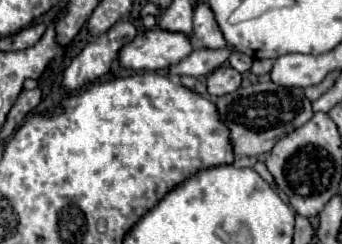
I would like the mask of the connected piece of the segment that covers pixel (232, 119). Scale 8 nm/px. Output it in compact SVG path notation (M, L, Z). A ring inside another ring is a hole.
M256 82L248 88L224 94L216 100L216 108L222 124L230 130L230 144L236 156L268 154L280 138L306 124L314 114L310 100L304 98L300 88L282 88L274 82Z

